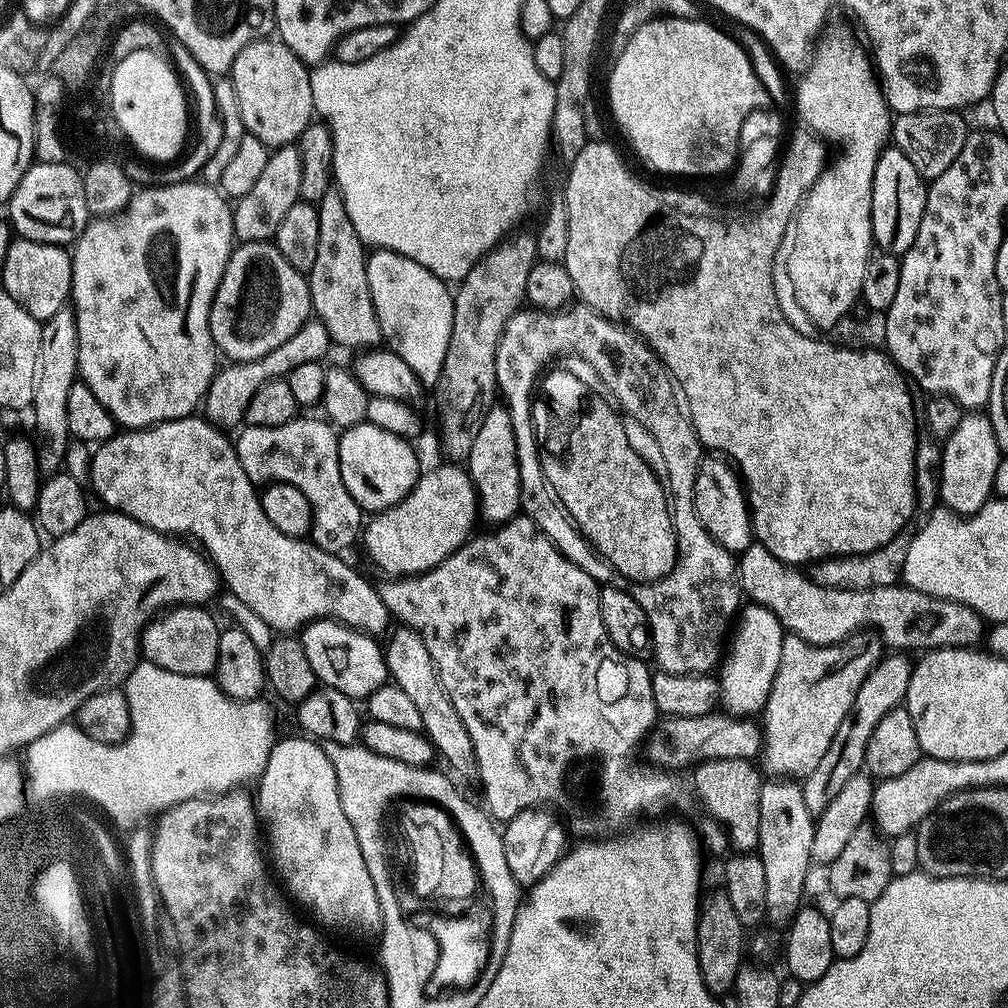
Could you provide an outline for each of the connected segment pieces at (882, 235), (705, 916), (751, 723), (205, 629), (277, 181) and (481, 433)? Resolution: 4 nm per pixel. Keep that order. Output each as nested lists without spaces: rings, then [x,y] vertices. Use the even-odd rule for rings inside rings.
[[[894,146],[885,148],[878,158],[878,166],[874,166],[872,187],[872,239],[879,251],[903,257],[904,252],[914,246],[914,238],[926,210],[927,197],[928,184],[918,170],[914,170],[910,158],[906,158],[906,154]]]
[[[716,890],[713,896],[703,897],[696,918],[696,958],[701,982],[713,997],[720,998],[723,992],[732,992],[732,983],[742,967],[740,959],[744,952],[746,956],[744,932],[745,925],[738,922],[738,916],[734,914],[734,908],[722,890]]]
[[[716,715],[670,716],[661,719],[646,737],[647,763],[660,770],[673,770],[672,768],[687,769],[699,764],[701,760],[734,758],[755,761],[762,747],[761,725],[752,718]]]
[[[176,606],[165,611],[159,618],[149,620],[138,641],[143,659],[174,674],[211,677],[216,671],[218,627],[204,611],[200,606]]]
[[[285,146],[275,149],[269,155],[262,175],[255,185],[241,200],[235,201],[232,208],[232,234],[240,244],[250,242],[271,241],[275,237],[282,217],[289,212],[300,200],[300,186],[302,184],[302,162],[300,149],[296,146]]]
[[[489,407],[474,434],[474,446],[466,461],[466,471],[476,492],[478,516],[488,526],[499,526],[513,519],[521,511],[520,471],[516,459],[516,436],[511,418],[503,407]]]

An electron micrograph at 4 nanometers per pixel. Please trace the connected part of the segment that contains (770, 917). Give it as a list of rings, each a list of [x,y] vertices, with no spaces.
[[[772,778],[761,783],[758,814],[758,855],[766,873],[764,915],[767,923],[787,926],[802,907],[800,899],[804,896],[808,868],[813,867],[810,842],[814,842],[814,818],[810,810],[806,810],[803,787],[788,778]]]

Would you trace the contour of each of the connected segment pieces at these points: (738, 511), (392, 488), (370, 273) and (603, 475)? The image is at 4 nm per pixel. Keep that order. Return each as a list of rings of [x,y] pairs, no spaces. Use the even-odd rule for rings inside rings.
[[[707,458],[699,461],[693,490],[693,506],[702,526],[728,552],[739,554],[754,542],[752,517],[742,489],[742,482],[723,459]]]
[[[370,423],[345,428],[338,436],[338,462],[344,488],[365,513],[385,512],[397,504],[414,487],[422,467],[416,461],[416,452],[409,441],[395,436]]]
[[[373,251],[365,259],[364,270],[383,343],[410,366],[421,385],[435,385],[446,358],[446,346],[454,322],[453,293],[449,285],[396,252]]]
[[[590,434],[590,436],[584,436],[582,444],[576,438],[570,442],[566,460],[556,462],[554,458],[546,458],[546,476],[552,480],[558,496],[562,498],[562,502],[565,502],[561,511],[570,516],[577,528],[620,575],[636,582],[656,583],[657,580],[664,578],[676,561],[675,529],[672,527],[671,511],[665,489],[656,474],[644,476],[644,480],[640,476],[612,480],[608,476],[610,464],[604,466],[602,462],[598,462],[596,450],[598,448],[594,448],[594,438]]]

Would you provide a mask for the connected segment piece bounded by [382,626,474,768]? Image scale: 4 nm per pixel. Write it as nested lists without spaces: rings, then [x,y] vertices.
[[[397,627],[397,632],[388,640],[388,648],[383,649],[384,665],[388,668],[391,683],[401,688],[414,702],[420,715],[423,735],[432,742],[433,749],[448,764],[456,768],[464,768],[473,763],[472,743],[470,734],[466,734],[466,726],[458,718],[454,706],[448,700],[448,695],[440,688],[436,679],[436,670],[432,667],[432,659],[422,642],[422,638],[410,628]]]

